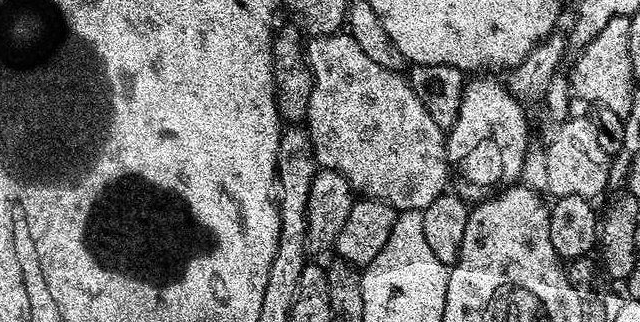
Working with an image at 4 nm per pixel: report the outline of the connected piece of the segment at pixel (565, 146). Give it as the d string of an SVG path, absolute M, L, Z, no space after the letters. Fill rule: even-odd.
M568 117L558 124L555 136L545 143L545 177L542 182L547 186L546 194L555 199L561 197L585 197L592 201L603 189L608 188L608 175L611 172L612 156L601 149L597 133L593 133L590 118L574 119Z

